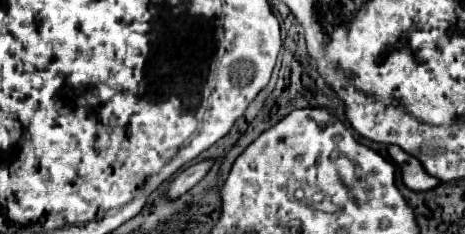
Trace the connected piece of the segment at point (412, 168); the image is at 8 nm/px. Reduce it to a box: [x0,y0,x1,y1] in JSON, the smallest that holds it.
[387,145,439,191]

